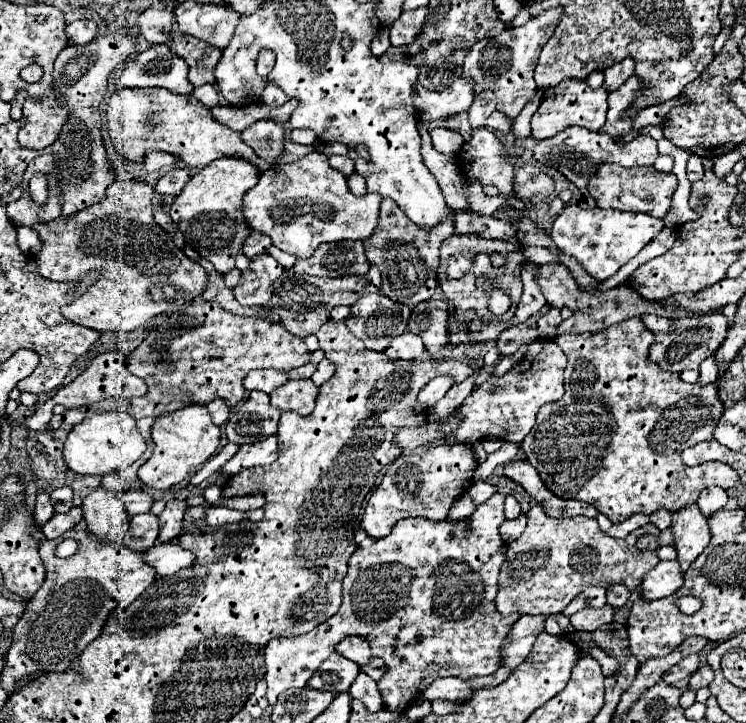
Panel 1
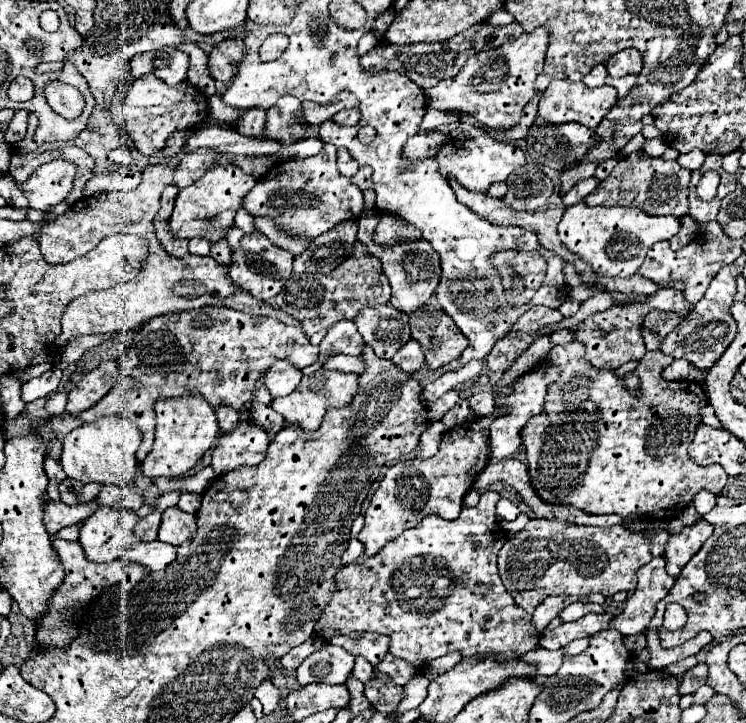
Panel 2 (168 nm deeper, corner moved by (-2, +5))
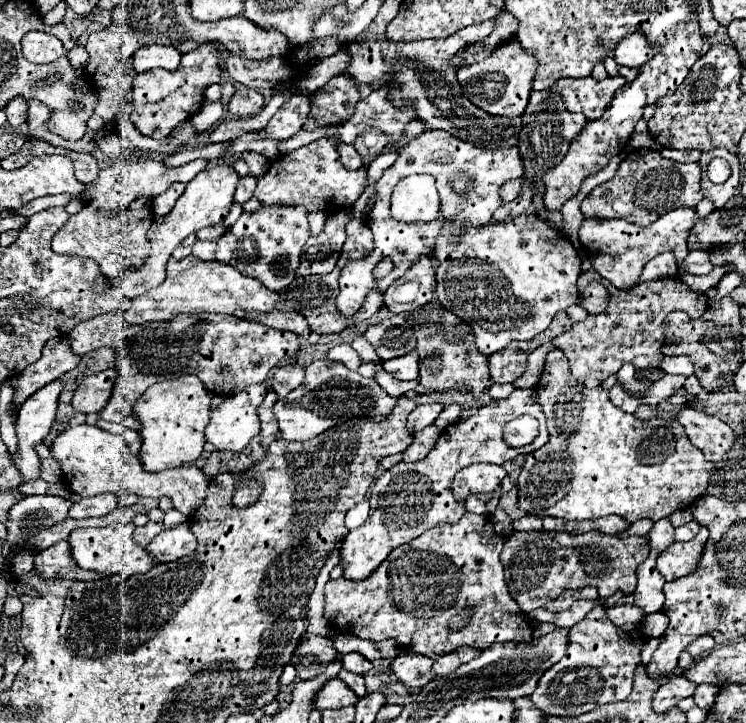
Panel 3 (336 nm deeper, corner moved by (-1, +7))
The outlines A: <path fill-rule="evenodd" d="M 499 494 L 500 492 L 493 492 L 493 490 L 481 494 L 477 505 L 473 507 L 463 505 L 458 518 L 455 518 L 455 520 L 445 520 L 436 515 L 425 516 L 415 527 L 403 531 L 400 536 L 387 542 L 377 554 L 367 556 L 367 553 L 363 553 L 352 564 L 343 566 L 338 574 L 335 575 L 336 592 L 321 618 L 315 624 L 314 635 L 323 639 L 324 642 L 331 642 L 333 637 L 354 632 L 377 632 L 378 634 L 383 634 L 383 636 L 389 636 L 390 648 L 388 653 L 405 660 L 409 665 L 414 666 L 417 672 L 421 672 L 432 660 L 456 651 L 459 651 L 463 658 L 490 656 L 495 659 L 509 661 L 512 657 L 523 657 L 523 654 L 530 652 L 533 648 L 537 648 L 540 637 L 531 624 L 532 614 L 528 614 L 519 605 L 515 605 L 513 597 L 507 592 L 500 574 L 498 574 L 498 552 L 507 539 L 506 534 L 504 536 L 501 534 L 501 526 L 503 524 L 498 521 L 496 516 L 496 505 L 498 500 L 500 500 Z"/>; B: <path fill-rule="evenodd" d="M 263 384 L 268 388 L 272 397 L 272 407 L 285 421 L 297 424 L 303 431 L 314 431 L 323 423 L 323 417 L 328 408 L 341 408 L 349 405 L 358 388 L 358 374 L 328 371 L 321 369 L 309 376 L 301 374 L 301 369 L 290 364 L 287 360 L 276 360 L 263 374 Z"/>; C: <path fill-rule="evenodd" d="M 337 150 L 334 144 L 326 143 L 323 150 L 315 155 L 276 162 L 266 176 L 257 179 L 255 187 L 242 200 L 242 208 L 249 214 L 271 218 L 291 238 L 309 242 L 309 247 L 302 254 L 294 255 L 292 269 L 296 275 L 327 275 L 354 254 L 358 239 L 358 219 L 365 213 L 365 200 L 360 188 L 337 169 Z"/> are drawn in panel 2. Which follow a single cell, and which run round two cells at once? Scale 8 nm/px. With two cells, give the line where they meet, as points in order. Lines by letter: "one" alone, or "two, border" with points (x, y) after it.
A: one
B: two, border (304, 375), (289, 393), (272, 399)
C: two, border (357, 221), (348, 219), (337, 223), (309, 243)

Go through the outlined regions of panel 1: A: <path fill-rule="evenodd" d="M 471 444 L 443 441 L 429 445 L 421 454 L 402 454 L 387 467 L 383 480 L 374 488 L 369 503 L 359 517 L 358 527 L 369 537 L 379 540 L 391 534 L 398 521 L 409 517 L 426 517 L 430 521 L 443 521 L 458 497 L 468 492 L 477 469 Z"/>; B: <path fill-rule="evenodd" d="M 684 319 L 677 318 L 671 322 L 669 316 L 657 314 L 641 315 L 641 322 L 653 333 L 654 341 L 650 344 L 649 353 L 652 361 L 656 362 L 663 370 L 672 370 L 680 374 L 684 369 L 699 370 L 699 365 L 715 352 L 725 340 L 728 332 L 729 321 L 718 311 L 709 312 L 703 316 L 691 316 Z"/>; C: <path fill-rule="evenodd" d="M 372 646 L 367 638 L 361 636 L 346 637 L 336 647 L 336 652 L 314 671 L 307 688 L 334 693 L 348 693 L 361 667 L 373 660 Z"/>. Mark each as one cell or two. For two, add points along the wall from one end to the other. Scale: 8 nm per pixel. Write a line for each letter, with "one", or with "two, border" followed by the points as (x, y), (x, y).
A: one
B: one
C: two, border (336, 652), (349, 659), (361, 666)

